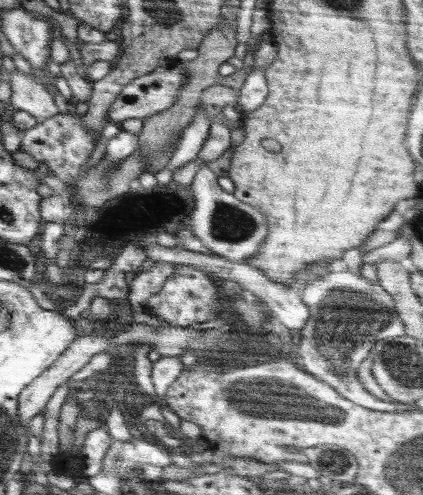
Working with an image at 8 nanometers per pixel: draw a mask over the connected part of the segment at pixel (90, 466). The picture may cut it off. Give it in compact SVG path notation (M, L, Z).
M106 427L96 428L86 436L84 446L80 450L84 464L83 472L86 476L93 477L102 471L104 458L112 440Z

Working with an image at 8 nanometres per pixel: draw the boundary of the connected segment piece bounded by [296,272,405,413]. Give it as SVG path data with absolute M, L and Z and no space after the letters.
M330 272L320 278L320 282L304 286L302 302L310 308L310 318L301 330L302 339L296 348L302 358L302 366L353 404L376 412L394 412L394 401L386 402L370 394L357 376L358 366L368 357L376 342L405 335L405 325L394 309L392 296L380 284L370 284L360 274Z

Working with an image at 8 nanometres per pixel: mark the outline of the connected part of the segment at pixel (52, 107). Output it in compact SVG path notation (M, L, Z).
M17 68L11 73L12 95L10 102L17 110L32 114L37 122L44 122L58 114L54 94L43 84L40 78L24 74Z

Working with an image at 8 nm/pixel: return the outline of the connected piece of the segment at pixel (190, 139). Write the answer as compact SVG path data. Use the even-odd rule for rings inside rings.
M198 104L195 108L195 117L183 130L178 149L169 160L172 171L186 166L188 162L197 158L197 153L199 149L202 148L202 143L204 143L206 137L208 137L211 123L212 121L210 121L208 115L206 115L206 109L202 109L200 104Z

